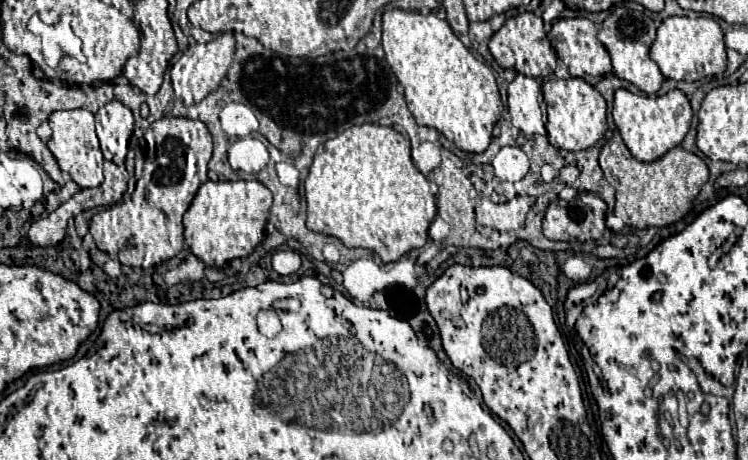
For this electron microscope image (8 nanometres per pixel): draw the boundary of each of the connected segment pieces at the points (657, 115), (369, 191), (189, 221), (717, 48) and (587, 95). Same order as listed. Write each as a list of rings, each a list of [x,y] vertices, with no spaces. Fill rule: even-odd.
[[[617,90],[613,102],[613,120],[625,140],[629,152],[641,162],[655,162],[671,148],[679,146],[691,126],[693,110],[681,90],[671,90],[663,96],[637,96],[629,90]]]
[[[379,124],[353,126],[319,146],[305,180],[305,198],[307,228],[311,232],[339,238],[347,248],[373,250],[385,264],[399,260],[413,248],[421,248],[427,242],[427,230],[435,218],[435,196],[431,194],[429,180],[411,160],[409,140],[393,128]]]
[[[259,180],[205,182],[183,216],[185,244],[205,266],[223,266],[229,260],[249,256],[263,240],[273,195]]]
[[[667,18],[657,30],[657,40],[651,46],[651,60],[659,66],[665,78],[695,82],[705,76],[721,74],[727,68],[723,30],[713,18]]]
[[[551,78],[543,84],[543,96],[547,102],[547,116],[549,116],[547,134],[549,134],[549,142],[555,148],[561,148],[567,152],[587,150],[597,140],[601,140],[603,134],[607,132],[607,104],[603,96],[585,80]]]

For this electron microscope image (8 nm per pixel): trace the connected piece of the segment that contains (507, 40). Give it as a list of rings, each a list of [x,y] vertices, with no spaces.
[[[523,12],[519,16],[509,18],[503,24],[503,28],[493,34],[493,38],[489,42],[489,50],[501,68],[511,68],[511,70],[531,76],[531,78],[551,76],[557,66],[557,58],[555,58],[555,52],[551,50],[543,20],[539,16],[535,16],[533,12]]]

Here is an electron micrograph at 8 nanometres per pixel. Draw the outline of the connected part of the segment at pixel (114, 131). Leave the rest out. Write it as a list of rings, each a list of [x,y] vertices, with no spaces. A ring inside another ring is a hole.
[[[113,100],[99,108],[95,114],[97,120],[97,138],[101,142],[101,152],[105,160],[125,164],[129,138],[133,134],[133,114],[127,106]]]

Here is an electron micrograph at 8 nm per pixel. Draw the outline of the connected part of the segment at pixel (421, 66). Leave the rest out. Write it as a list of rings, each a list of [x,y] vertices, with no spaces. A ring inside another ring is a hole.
[[[385,10],[382,15],[382,46],[391,70],[405,88],[407,106],[419,126],[435,128],[463,152],[485,152],[503,104],[493,72],[477,60],[439,16]]]

